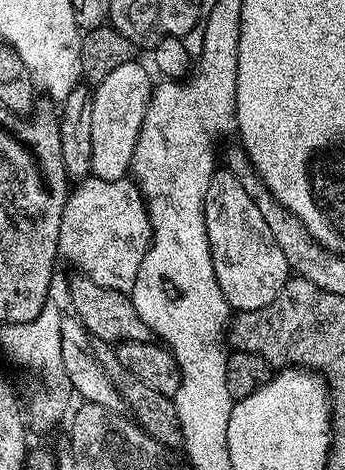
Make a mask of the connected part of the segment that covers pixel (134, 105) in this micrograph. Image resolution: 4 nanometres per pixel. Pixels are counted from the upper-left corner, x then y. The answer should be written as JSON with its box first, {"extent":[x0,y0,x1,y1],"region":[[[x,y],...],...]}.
{"extent":[92,61,152,181],"region":[[[131,61],[112,69],[104,81],[93,88],[92,101],[92,161],[93,178],[104,181],[125,179],[130,175],[130,162],[136,141],[140,137],[140,125],[144,125],[144,113],[152,90],[151,72]]]}

